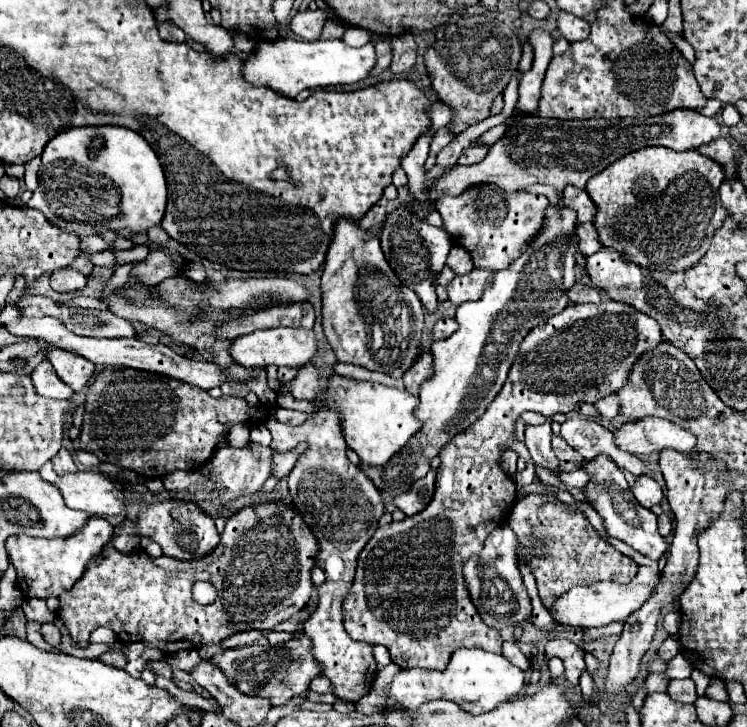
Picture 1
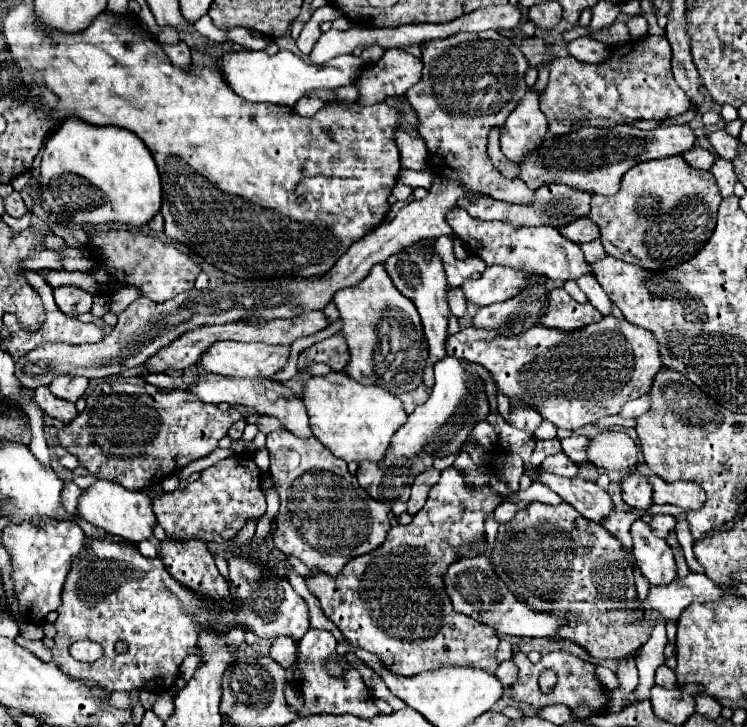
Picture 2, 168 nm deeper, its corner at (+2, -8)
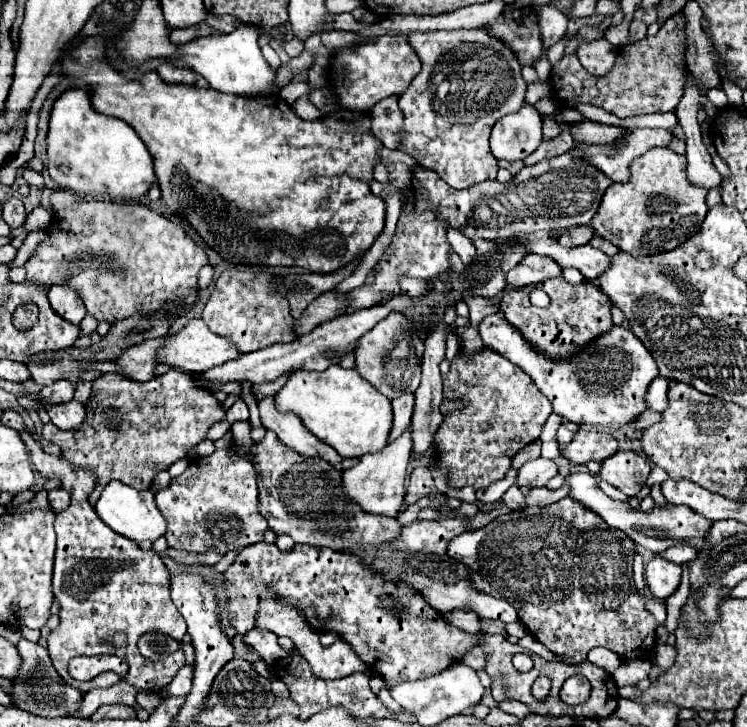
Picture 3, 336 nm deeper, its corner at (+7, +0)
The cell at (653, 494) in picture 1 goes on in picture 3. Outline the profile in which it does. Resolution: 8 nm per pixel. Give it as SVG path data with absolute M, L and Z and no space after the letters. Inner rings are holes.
M617 452L617 456L609 456L601 464L601 480L613 484L627 496L635 496L643 486L651 472L651 466L645 456L637 452Z

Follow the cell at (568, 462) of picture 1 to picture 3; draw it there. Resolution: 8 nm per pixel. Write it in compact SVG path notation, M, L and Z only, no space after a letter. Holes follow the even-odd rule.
M537 458L527 462L523 468L519 468L517 474L517 486L527 486L527 488L535 488L535 486L545 486L549 478L557 476L557 464L555 460L549 458Z

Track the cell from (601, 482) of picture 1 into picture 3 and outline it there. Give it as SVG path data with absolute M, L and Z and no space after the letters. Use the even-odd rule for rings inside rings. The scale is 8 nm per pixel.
M653 554L653 558L645 566L645 578L651 594L655 598L669 598L681 580L681 566L673 564L659 554Z

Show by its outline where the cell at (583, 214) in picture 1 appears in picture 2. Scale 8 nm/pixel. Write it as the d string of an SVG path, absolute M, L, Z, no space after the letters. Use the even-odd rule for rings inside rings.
M590 218L574 220L574 224L568 224L568 228L560 228L560 232L562 232L562 236L566 236L574 244L592 242L592 240L596 240L600 236L598 226Z

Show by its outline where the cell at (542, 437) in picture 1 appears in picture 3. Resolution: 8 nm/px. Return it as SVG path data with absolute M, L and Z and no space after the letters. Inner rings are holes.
M577 472L577 474L567 474L565 476L565 486L569 486L569 496L573 500L577 500L581 506L589 508L591 512L595 512L597 516L601 516L611 528L619 528L623 530L635 544L647 548L649 552L663 552L669 546L673 546L677 540L681 538L689 538L693 542L693 546L697 550L703 548L703 538L707 536L709 528L711 528L711 520L691 512L687 506L669 506L669 508L659 508L655 506L651 512L641 512L641 510L633 510L627 502L609 498L599 486L597 486L597 478L589 472Z

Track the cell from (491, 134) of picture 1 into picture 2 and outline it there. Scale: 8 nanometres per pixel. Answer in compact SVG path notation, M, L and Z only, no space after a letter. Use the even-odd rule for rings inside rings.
M530 88L500 128L500 150L510 162L522 162L542 144L546 132L546 116L538 108L538 94Z

